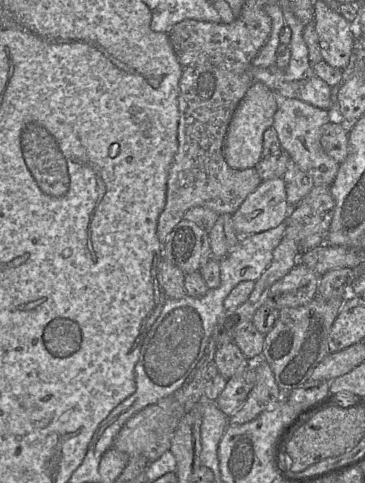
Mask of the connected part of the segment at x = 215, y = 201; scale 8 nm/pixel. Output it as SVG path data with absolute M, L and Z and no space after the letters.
M192 65L184 67L180 78L178 97L178 151L170 168L166 204L159 215L157 237L165 243L170 232L183 219L185 213L193 207L206 207L217 214L234 214L246 197L262 182L255 167L237 170L228 166L223 156L223 142L233 113L246 94L254 79L246 71L229 71L210 65Z

